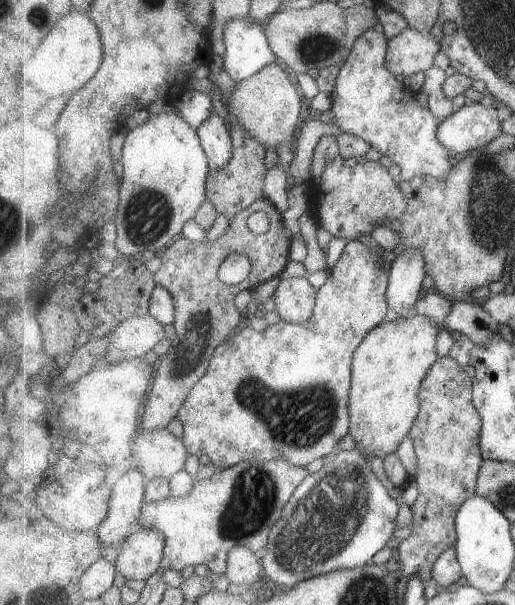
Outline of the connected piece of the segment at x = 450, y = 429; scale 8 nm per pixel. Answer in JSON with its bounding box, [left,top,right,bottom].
[395,357,483,584]

